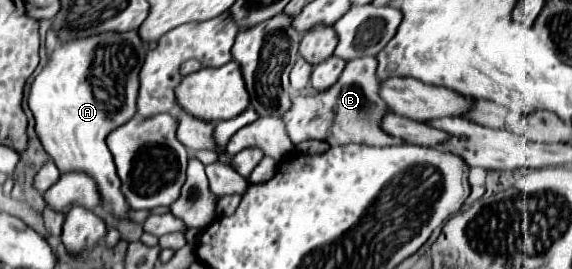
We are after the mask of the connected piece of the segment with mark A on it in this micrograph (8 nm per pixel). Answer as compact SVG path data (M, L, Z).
M105 32L99 36L91 36L87 40L73 40L61 44L49 58L47 68L35 78L31 94L29 94L29 108L37 120L35 130L45 148L51 156L55 166L61 174L67 172L83 172L87 176L95 176L95 184L103 204L109 204L109 212L115 218L129 218L129 204L121 192L121 180L115 172L113 156L105 144L105 138L125 122L129 122L137 112L137 92L139 92L139 70L143 66L145 52L143 40L137 32Z

